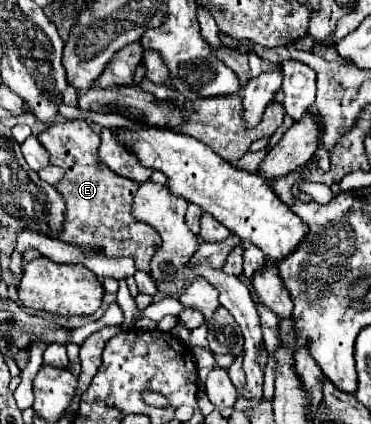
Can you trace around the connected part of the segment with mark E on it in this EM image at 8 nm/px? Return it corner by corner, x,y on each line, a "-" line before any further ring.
77,119
55,123
37,139
49,151
51,165
65,169
63,181
55,185
67,203
65,231
59,235
59,239
85,249
99,249
107,257
131,257
135,259
137,269
149,273
149,261
161,247
161,237
157,229
131,217
131,205
139,183
119,177
117,173
111,173
111,169
103,169
103,163
99,161
101,137
89,127
87,121

